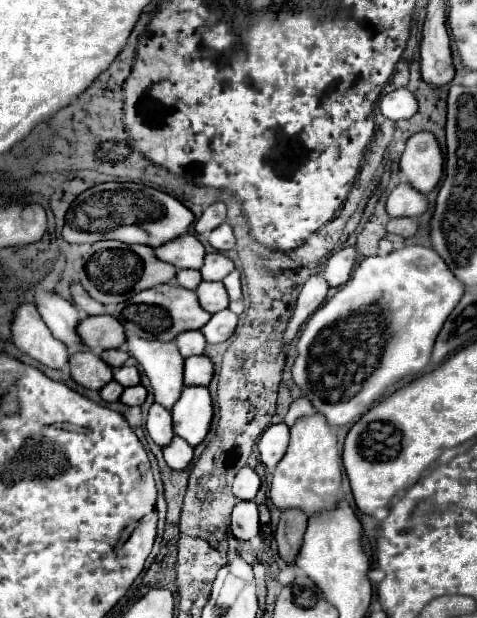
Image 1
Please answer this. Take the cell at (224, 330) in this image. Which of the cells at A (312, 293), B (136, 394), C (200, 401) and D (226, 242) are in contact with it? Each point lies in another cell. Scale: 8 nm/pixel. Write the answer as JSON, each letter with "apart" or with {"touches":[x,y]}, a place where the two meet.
{"A":"apart","B":"apart","C":"apart","D":"apart"}

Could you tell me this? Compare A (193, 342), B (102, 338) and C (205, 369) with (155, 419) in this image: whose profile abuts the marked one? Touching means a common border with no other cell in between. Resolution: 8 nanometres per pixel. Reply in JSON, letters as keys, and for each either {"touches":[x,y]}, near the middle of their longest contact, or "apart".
{"A":"apart","B":"apart","C":"apart"}

